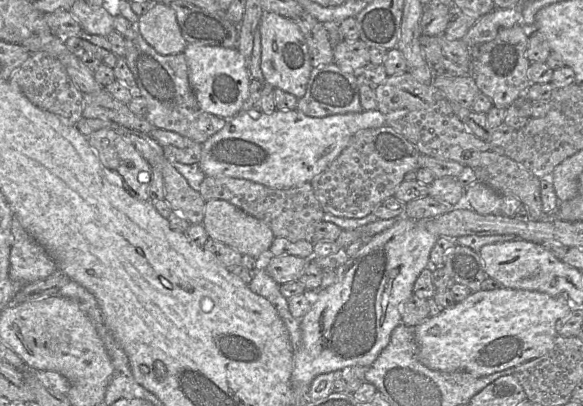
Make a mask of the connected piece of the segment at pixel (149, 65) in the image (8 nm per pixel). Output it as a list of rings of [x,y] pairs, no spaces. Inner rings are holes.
[[[133,23],[133,36],[125,38],[125,59],[131,70],[141,96],[147,102],[146,120],[154,127],[177,132],[197,143],[204,143],[220,131],[228,119],[204,111],[191,88],[188,78],[188,64],[183,53],[161,55],[149,45]]]

